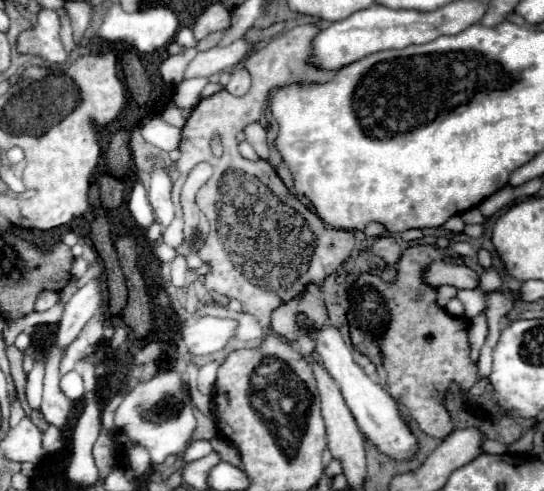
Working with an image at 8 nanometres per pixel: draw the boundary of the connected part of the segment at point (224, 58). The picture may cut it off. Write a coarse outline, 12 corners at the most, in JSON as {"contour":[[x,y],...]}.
{"contour":[[247,40],[199,52],[185,78],[209,78],[239,64],[249,52]]}

